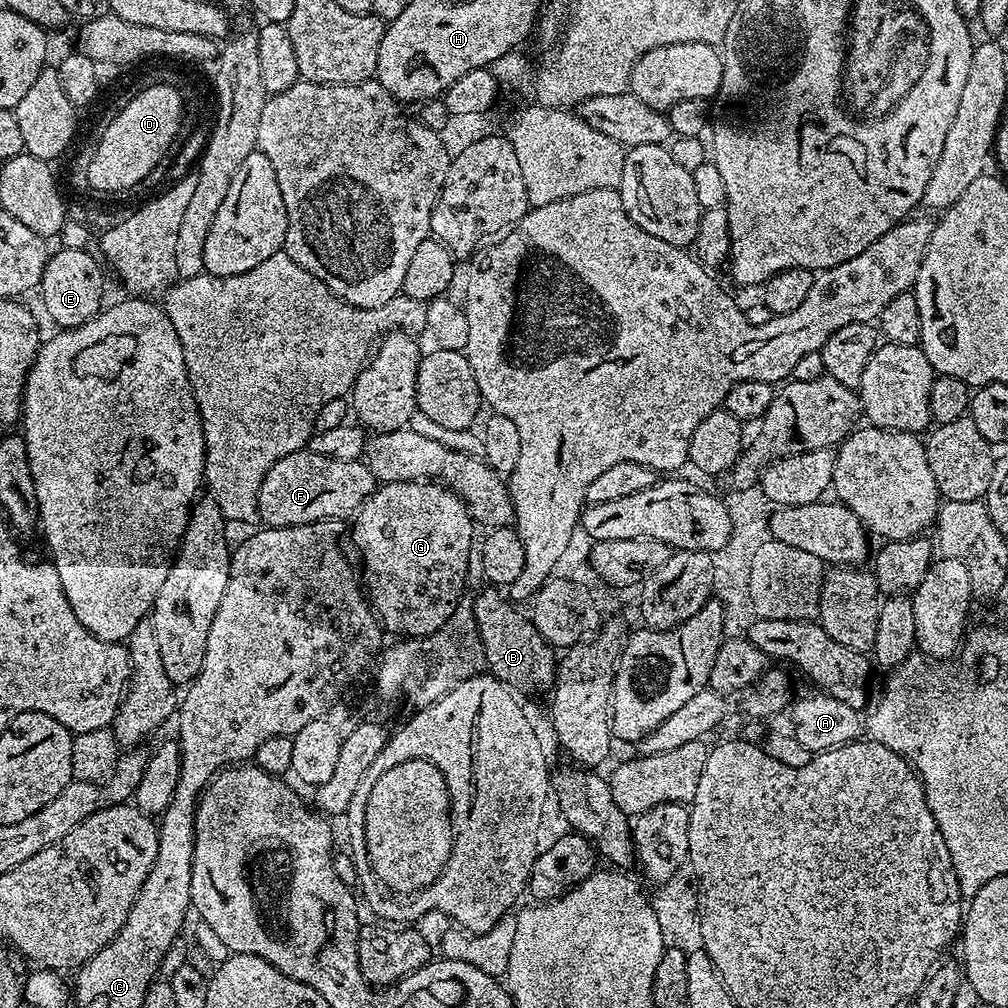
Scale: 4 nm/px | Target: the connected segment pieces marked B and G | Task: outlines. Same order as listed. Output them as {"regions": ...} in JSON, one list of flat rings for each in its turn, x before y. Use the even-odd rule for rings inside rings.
{"regions":[[[486,586,471,601,476,629,483,644,484,661,487,671,512,688,549,687,556,676,558,658,555,649,533,626,531,619,515,609,505,595,494,586]],[[423,480,380,484,351,524,352,544,360,555,362,587,385,633,397,632,395,635,400,638,419,638,434,634,451,621,462,602,460,595,468,580,468,563,474,560,474,521,456,493,439,482]]]}

